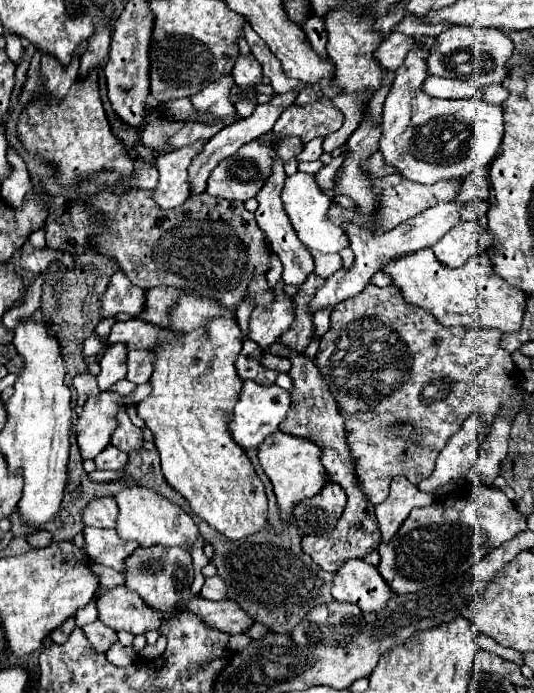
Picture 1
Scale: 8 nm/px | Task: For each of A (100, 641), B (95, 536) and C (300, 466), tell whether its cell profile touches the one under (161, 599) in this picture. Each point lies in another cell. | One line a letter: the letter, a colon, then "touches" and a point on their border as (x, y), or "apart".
A: apart
B: touches (127, 558)
C: apart

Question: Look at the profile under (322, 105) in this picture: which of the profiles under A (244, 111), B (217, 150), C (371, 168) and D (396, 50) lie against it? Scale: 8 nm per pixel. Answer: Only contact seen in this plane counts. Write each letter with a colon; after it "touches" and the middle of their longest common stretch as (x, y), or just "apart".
A: apart
B: touches (280, 116)
C: apart
D: apart

